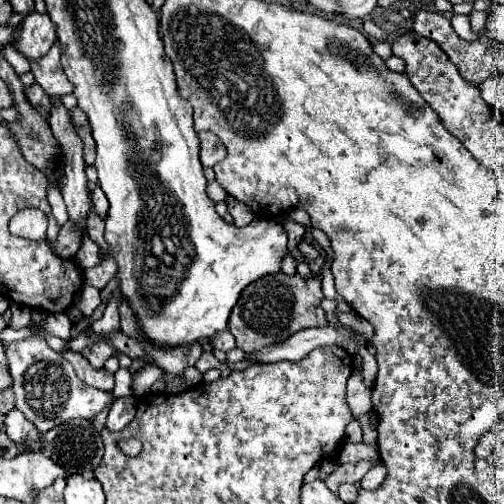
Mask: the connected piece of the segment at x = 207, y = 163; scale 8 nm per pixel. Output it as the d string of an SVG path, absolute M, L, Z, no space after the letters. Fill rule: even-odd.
M201 131L199 133L199 141L201 141L199 157L201 157L203 167L213 167L215 163L219 163L227 155L225 145L221 147L221 139L217 135L213 135L211 131L205 131L205 133Z

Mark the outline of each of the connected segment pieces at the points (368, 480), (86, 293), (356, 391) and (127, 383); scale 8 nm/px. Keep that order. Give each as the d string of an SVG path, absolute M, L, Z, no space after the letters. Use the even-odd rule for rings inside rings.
M377 465L377 467L369 469L367 475L361 479L361 487L363 487L363 489L377 489L377 487L383 483L385 475L387 475L385 467L383 467L383 465Z
M83 285L77 293L74 304L81 311L84 317L89 318L94 310L100 305L100 291L94 287Z
M357 371L347 381L347 405L355 419L359 419L361 415L367 415L373 409L371 391L363 385L361 373L357 373Z
M121 367L115 373L115 387L113 387L115 397L127 397L131 395L131 373L127 367Z

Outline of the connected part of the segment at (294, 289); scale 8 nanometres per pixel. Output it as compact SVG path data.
M283 271L265 275L257 279L257 283L245 287L245 291L241 293L241 299L231 311L229 331L233 333L237 347L249 353L265 345L285 341L301 329L325 327L329 321L325 317L325 311L321 309L321 301L323 301L323 291L319 275L301 277L299 273L285 275Z

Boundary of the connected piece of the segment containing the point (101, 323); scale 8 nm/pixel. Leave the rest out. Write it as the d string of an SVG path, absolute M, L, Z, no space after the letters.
M113 291L113 301L107 305L105 313L101 319L93 321L93 329L95 331L103 331L103 333L115 333L119 331L119 311L117 311L117 301L121 299L119 291Z

